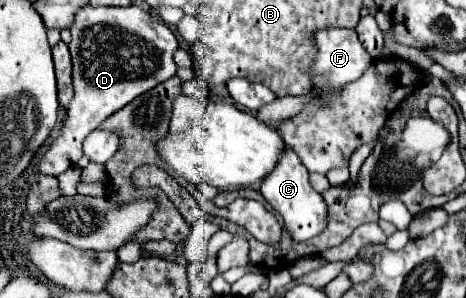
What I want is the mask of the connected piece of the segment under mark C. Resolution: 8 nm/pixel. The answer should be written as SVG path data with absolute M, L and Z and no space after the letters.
M285 145L283 153L279 153L275 169L261 181L261 193L271 203L271 207L283 217L283 223L295 241L307 241L325 229L327 205L323 197L315 189L311 189L309 171L291 147Z

